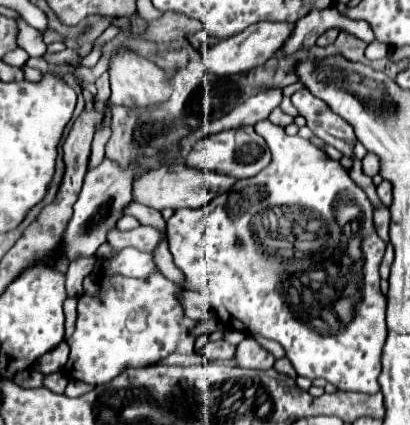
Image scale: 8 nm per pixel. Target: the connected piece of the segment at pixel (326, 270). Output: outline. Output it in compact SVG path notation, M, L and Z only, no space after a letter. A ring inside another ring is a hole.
M270 120L256 122L254 130L256 130L256 134L260 134L266 140L268 148L272 150L270 166L266 166L260 174L256 174L252 178L240 180L228 194L214 198L212 202L208 202L208 206L198 208L198 210L176 210L174 216L168 220L170 252L174 256L176 268L180 268L182 274L184 274L184 282L180 286L182 286L182 290L200 292L210 302L212 310L216 312L218 320L222 320L224 326L228 326L232 330L242 330L242 332L256 332L264 338L270 338L270 340L276 340L278 344L282 344L284 350L286 350L286 358L292 362L298 376L304 376L304 378L310 378L310 380L324 378L330 384L334 384L338 390L376 394L380 390L378 376L382 372L380 360L382 360L382 348L384 348L384 342L386 342L386 296L380 292L380 262L384 258L386 244L376 232L376 226L374 226L374 220L372 220L372 216L374 216L372 204L370 204L368 196L364 194L364 190L350 178L348 170L338 160L332 160L326 152L322 152L320 148L316 148L308 140L304 140L300 136L284 134L284 128L272 124ZM308 210L312 210L316 214L316 218L322 220L322 224L326 228L324 232L308 232ZM330 302L338 302L334 306L332 314L330 314ZM346 314L350 314L350 322L344 326L344 322L340 322L340 316L344 316L344 320L346 320Z

